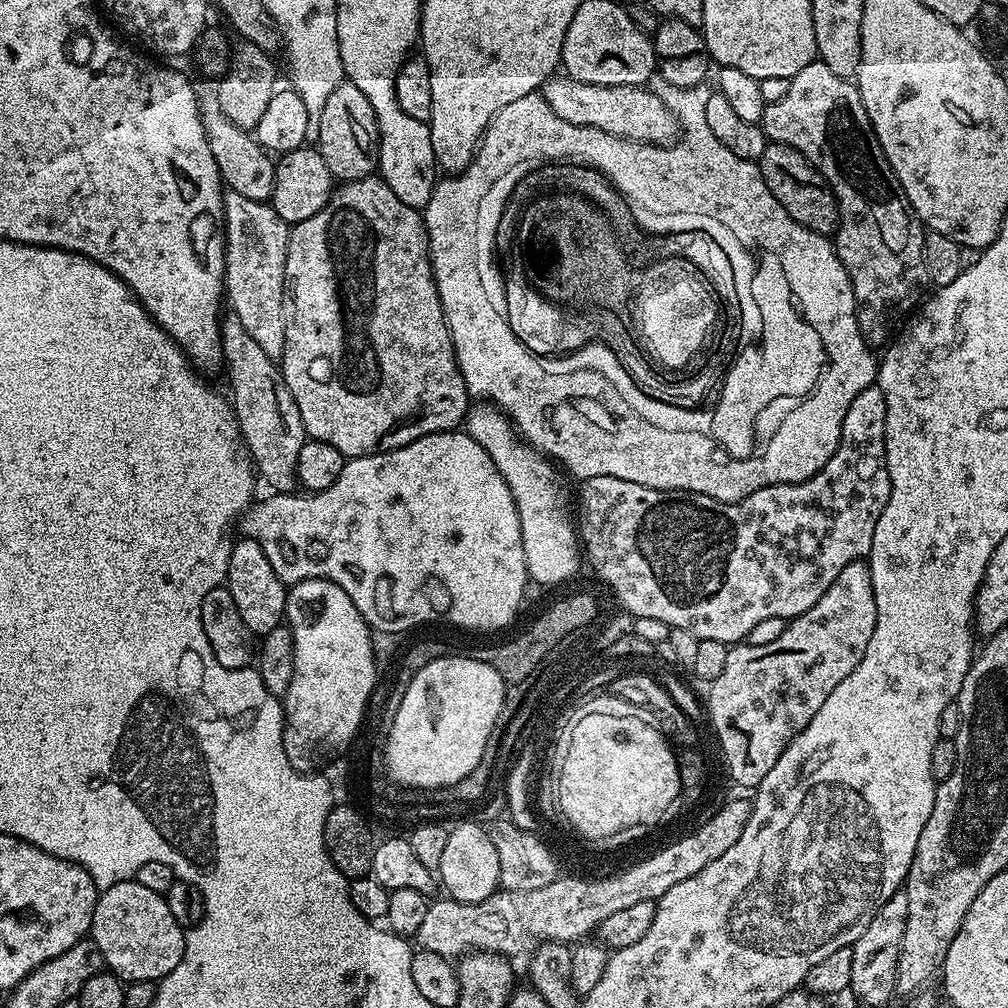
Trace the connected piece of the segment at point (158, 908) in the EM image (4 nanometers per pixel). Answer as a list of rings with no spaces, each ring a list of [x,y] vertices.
[[[135,878],[118,882],[114,886],[103,889],[97,895],[90,939],[98,946],[107,971],[114,976],[119,976],[121,981],[151,980],[158,982],[166,974],[170,974],[170,970],[174,970],[174,966],[182,962],[185,935],[186,929],[178,922],[178,918],[174,918],[174,914],[170,914],[167,899],[159,892],[146,890],[146,886],[139,884]]]

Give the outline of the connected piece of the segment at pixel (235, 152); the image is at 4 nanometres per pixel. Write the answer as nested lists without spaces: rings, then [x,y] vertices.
[[[211,91],[199,93],[200,117],[210,142],[210,154],[214,154],[214,162],[218,162],[221,181],[227,187],[251,201],[265,203],[272,197],[276,165],[273,157],[260,147],[255,135],[245,129],[234,126],[228,118],[220,113],[216,105],[215,95]]]

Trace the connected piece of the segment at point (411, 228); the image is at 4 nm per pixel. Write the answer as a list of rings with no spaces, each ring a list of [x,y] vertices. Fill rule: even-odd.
[[[371,176],[362,180],[349,180],[341,183],[339,187],[332,193],[332,197],[326,202],[326,206],[322,210],[318,210],[318,214],[314,214],[314,218],[306,218],[306,222],[298,222],[291,225],[288,234],[288,253],[286,254],[286,330],[289,334],[295,334],[291,337],[290,348],[294,353],[296,351],[296,361],[293,362],[292,368],[296,372],[301,372],[301,376],[291,377],[290,387],[294,394],[294,402],[298,406],[298,410],[302,414],[302,422],[304,423],[304,431],[313,440],[321,440],[330,446],[334,446],[346,458],[354,456],[369,456],[375,452],[389,452],[395,448],[406,446],[410,442],[414,442],[418,438],[422,438],[426,434],[434,434],[435,432],[451,432],[459,429],[465,423],[468,410],[470,407],[470,397],[468,395],[468,387],[460,373],[460,367],[456,361],[456,351],[452,345],[452,335],[448,329],[448,323],[444,317],[442,310],[442,302],[438,298],[438,290],[434,282],[434,274],[432,273],[432,262],[428,259],[428,232],[424,229],[423,215],[417,209],[406,206],[398,198],[398,194],[394,194],[394,190],[390,190],[390,186],[386,186],[386,182],[378,176]]]

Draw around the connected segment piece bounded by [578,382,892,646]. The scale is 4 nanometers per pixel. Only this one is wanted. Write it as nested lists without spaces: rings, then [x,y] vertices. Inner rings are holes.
[[[873,382],[873,383],[872,383],[872,384],[871,384],[871,386],[869,386],[869,388],[867,388],[867,389],[866,389],[866,390],[862,390],[862,391],[861,391],[861,392],[860,392],[860,393],[858,393],[858,395],[856,395],[856,397],[855,397],[855,398],[854,398],[854,402],[850,402],[850,410],[846,410],[846,418],[845,418],[845,419],[844,419],[844,421],[843,421],[843,422],[842,422],[842,434],[841,434],[841,435],[840,435],[840,441],[839,441],[839,442],[838,442],[838,450],[837,450],[837,451],[836,451],[836,452],[835,452],[835,453],[834,453],[834,454],[833,454],[833,455],[832,455],[832,457],[831,457],[831,458],[830,458],[830,462],[826,462],[826,466],[822,466],[822,470],[818,470],[818,471],[817,471],[817,472],[815,472],[815,474],[813,474],[813,475],[812,475],[812,476],[811,476],[811,477],[810,477],[810,478],[806,478],[806,479],[805,479],[805,480],[803,480],[803,481],[802,481],[802,482],[798,482],[798,483],[797,483],[797,484],[775,484],[775,485],[774,485],[774,486],[762,486],[762,490],[754,490],[754,494],[750,494],[750,495],[749,495],[749,496],[747,496],[747,497],[746,497],[746,498],[742,498],[742,499],[741,499],[741,500],[739,500],[739,501],[738,501],[738,502],[734,502],[734,503],[733,503],[733,504],[727,504],[727,503],[726,503],[726,502],[722,502],[722,501],[721,501],[721,500],[715,500],[715,499],[714,499],[714,498],[710,498],[710,497],[709,497],[709,496],[707,496],[707,495],[706,495],[706,494],[702,494],[702,493],[701,493],[701,492],[671,492],[671,491],[670,491],[670,490],[658,490],[658,489],[657,489],[657,488],[651,488],[651,487],[650,487],[650,486],[638,486],[638,482],[626,482],[626,478],[610,478],[610,477],[609,477],[609,476],[595,476],[595,477],[594,477],[594,478],[590,478],[590,479],[589,479],[589,480],[584,480],[584,481],[583,481],[583,483],[581,483],[581,485],[582,485],[582,486],[581,486],[581,488],[580,488],[580,500],[579,500],[579,496],[578,496],[578,508],[579,508],[579,512],[578,512],[578,539],[579,539],[579,541],[580,541],[580,543],[581,543],[581,545],[582,545],[582,552],[583,552],[583,555],[584,555],[584,556],[585,556],[585,557],[586,557],[586,560],[587,560],[587,563],[588,563],[588,560],[589,560],[589,562],[590,562],[590,563],[592,563],[592,568],[593,568],[593,570],[594,570],[594,571],[596,571],[596,572],[597,572],[597,574],[598,574],[598,575],[600,575],[600,576],[601,576],[601,578],[602,578],[602,579],[604,579],[604,580],[605,580],[605,582],[606,582],[606,583],[608,583],[608,584],[609,584],[609,586],[610,586],[610,587],[612,587],[612,592],[613,592],[613,594],[614,594],[614,595],[616,595],[616,596],[617,596],[617,598],[618,598],[618,599],[620,599],[620,604],[621,604],[621,606],[619,606],[619,607],[620,607],[620,608],[621,608],[621,609],[623,609],[623,611],[624,611],[624,612],[625,612],[625,613],[627,613],[627,615],[628,615],[628,616],[629,616],[629,617],[632,617],[632,618],[635,618],[635,617],[638,617],[638,616],[641,616],[641,617],[642,617],[642,618],[658,618],[658,622],[666,622],[666,623],[667,623],[667,624],[668,624],[668,627],[669,627],[669,629],[672,629],[672,630],[675,630],[675,629],[680,629],[680,630],[681,630],[681,631],[683,631],[683,632],[684,632],[684,631],[689,631],[689,632],[690,632],[690,634],[692,634],[692,635],[694,635],[694,636],[696,636],[696,639],[698,639],[698,641],[701,641],[701,640],[713,640],[713,641],[714,641],[714,642],[722,642],[722,643],[723,643],[723,644],[727,644],[727,645],[729,645],[729,646],[735,646],[735,645],[737,645],[737,644],[739,644],[739,643],[741,643],[741,641],[743,641],[743,640],[744,640],[744,639],[745,639],[745,638],[747,638],[747,636],[748,636],[748,635],[749,635],[749,634],[750,634],[750,630],[752,630],[752,629],[754,629],[754,626],[756,626],[756,625],[758,625],[758,622],[762,622],[762,620],[763,620],[763,619],[766,619],[766,618],[782,618],[782,619],[784,619],[784,620],[788,620],[788,619],[789,619],[789,618],[791,618],[791,617],[794,617],[794,616],[800,616],[800,615],[802,615],[802,614],[803,614],[803,612],[805,612],[805,611],[806,611],[806,610],[810,610],[810,606],[814,606],[814,602],[818,602],[818,598],[822,598],[822,594],[826,594],[826,590],[827,590],[827,589],[828,589],[828,587],[830,587],[830,586],[831,586],[831,584],[832,584],[832,583],[833,583],[833,582],[834,582],[834,578],[838,578],[838,574],[842,574],[842,570],[843,570],[843,569],[844,569],[844,567],[846,567],[846,565],[848,565],[848,564],[849,564],[849,563],[850,563],[850,561],[852,561],[852,560],[858,560],[858,559],[861,559],[861,558],[864,558],[864,557],[867,557],[867,555],[868,555],[868,553],[869,553],[869,552],[871,552],[871,551],[872,551],[872,539],[873,539],[873,538],[874,538],[874,526],[878,526],[878,518],[879,518],[879,517],[880,517],[880,515],[881,515],[881,514],[882,514],[882,510],[886,510],[886,502],[887,502],[887,501],[888,501],[888,499],[889,499],[889,498],[890,498],[890,490],[891,490],[891,489],[892,489],[892,483],[891,483],[891,482],[890,482],[890,474],[889,474],[889,473],[888,473],[888,467],[887,467],[887,466],[886,466],[886,446],[885,446],[885,445],[884,445],[884,439],[885,439],[885,438],[886,438],[886,398],[885,398],[885,397],[884,397],[884,392],[883,392],[883,391],[882,391],[882,389],[881,389],[881,388],[880,388],[880,385],[879,385],[879,383],[876,383],[876,382]],[[712,546],[720,546],[720,548],[716,548],[716,550],[722,550],[722,548],[728,548],[728,546],[730,546],[730,548],[732,548],[732,554],[730,554],[730,560],[726,560],[726,558],[722,558],[722,552],[712,552]],[[724,560],[726,560],[726,562],[728,562],[728,568],[730,568],[730,570],[740,570],[740,578],[742,578],[742,582],[740,582],[740,594],[738,594],[738,596],[736,596],[736,598],[734,598],[734,594],[730,594],[730,590],[724,590],[724,598],[722,598],[722,604],[698,604],[698,608],[688,608],[688,610],[684,610],[684,612],[680,612],[680,610],[678,610],[678,614],[676,614],[676,612],[674,612],[674,600],[672,600],[672,598],[670,598],[670,594],[672,594],[672,592],[668,592],[668,588],[674,588],[674,582],[676,582],[676,580],[690,580],[690,578],[692,578],[692,566],[698,566],[698,562],[712,562],[712,564],[710,564],[710,566],[722,566],[722,562],[724,562]]]

